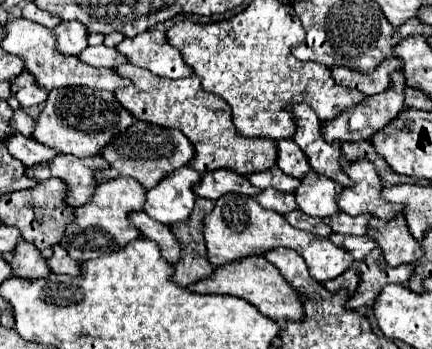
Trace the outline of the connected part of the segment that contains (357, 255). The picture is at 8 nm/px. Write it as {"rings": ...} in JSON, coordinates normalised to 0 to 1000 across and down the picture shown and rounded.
{"rings":[[[766,670],[762,688],[775,705],[789,705],[794,716],[803,716],[826,751],[836,751],[854,716],[863,716],[873,699],[854,682],[854,676],[799,676],[799,670]]]}

